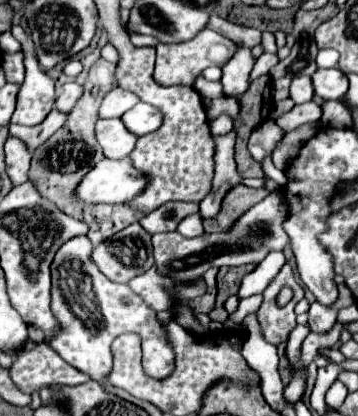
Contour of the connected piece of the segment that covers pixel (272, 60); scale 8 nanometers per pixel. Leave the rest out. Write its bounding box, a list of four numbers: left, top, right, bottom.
[251,52,279,80]

